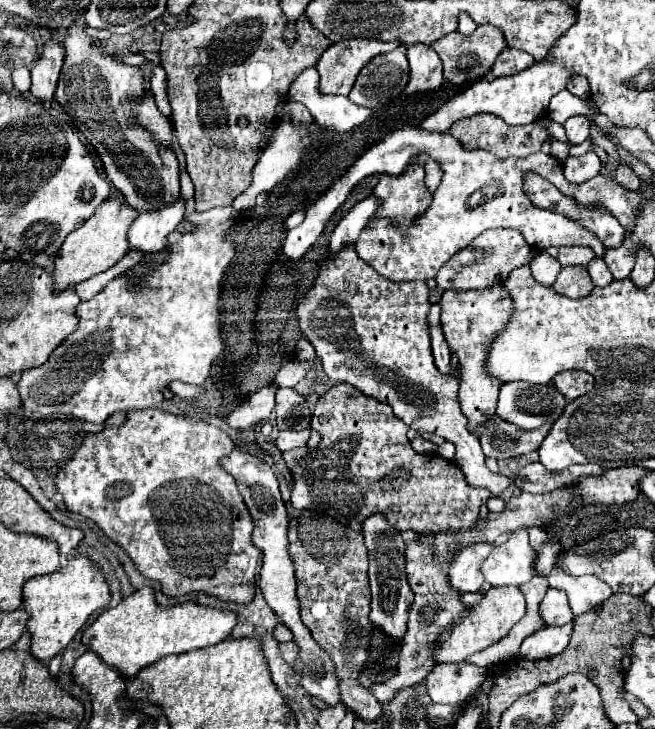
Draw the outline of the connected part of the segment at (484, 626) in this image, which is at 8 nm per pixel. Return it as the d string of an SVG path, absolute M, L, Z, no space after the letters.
M494 586L486 592L484 600L470 608L470 618L464 618L462 622L456 622L454 628L448 634L442 634L442 646L438 650L436 662L462 662L470 654L484 650L486 646L498 642L504 638L510 628L524 616L526 612L526 600L520 588L516 586Z

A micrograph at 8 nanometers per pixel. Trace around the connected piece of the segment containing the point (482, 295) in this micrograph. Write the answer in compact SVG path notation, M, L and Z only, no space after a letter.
M502 284L486 288L486 290L446 290L440 300L442 306L442 330L446 336L446 342L452 352L458 354L460 358L460 368L462 368L462 382L460 382L460 406L462 412L468 418L470 432L474 432L484 418L490 418L496 414L496 400L498 400L498 390L502 386L500 380L490 378L484 372L484 360L486 360L486 350L488 344L492 342L492 336L500 330L500 326L506 326L510 318L510 296Z

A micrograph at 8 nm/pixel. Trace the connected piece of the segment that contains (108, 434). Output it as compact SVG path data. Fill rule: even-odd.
M158 408L132 410L126 412L122 426L106 426L102 432L84 436L74 458L58 472L56 488L70 510L94 520L130 554L146 578L162 582L168 596L202 590L222 600L248 604L256 590L260 550L250 542L252 516L234 478L220 464L232 450L232 438L216 426Z

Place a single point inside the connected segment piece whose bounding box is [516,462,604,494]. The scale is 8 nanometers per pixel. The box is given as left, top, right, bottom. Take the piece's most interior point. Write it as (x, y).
(534, 478)

